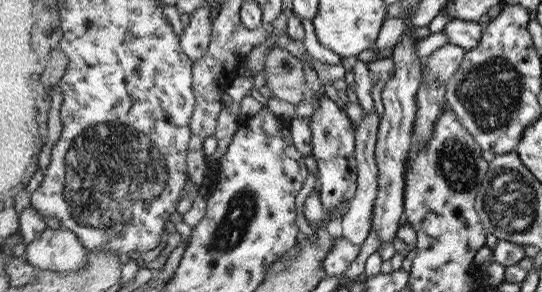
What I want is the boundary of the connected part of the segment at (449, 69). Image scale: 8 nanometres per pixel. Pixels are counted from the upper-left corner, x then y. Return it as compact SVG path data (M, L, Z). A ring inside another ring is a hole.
M447 43L443 48L425 58L420 86L423 81L437 81L446 84L461 66L465 53L464 48Z

